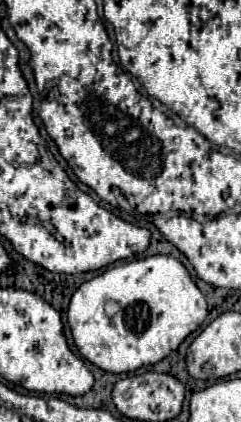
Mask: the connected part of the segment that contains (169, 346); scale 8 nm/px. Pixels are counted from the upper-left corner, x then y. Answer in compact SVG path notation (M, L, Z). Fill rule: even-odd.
M146 256L146 258L136 258L134 262L126 262L120 266L108 268L104 274L84 282L70 300L68 306L68 324L70 332L74 338L74 344L78 346L80 354L92 362L94 366L122 374L122 372L134 372L142 366L150 366L166 358L170 352L174 352L188 334L200 328L200 324L208 316L208 306L204 294L198 290L196 282L192 280L190 272L182 262L178 262L172 256ZM108 300L114 300L120 304L122 312L112 316L112 320L104 314L104 304Z

